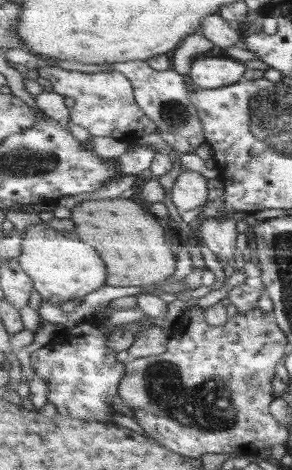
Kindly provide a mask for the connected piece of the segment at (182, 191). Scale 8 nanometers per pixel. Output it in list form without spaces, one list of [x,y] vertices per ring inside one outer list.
[[[191,169],[182,171],[172,190],[172,201],[180,213],[203,207],[207,204],[207,200],[209,200],[207,176]]]

